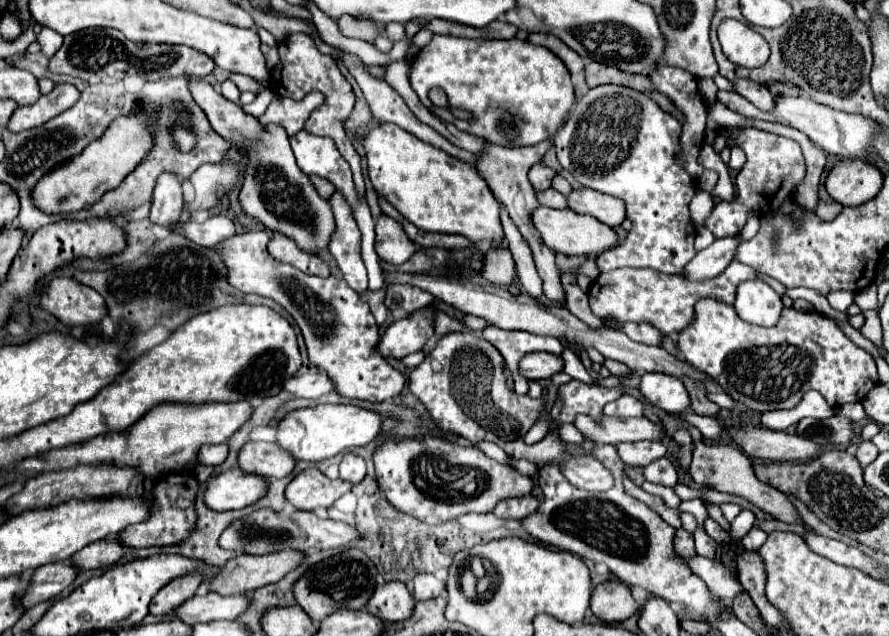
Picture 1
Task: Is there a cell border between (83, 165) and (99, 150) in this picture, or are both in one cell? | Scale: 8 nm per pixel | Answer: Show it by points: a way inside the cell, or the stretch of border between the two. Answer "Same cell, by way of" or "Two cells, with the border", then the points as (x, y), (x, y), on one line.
Same cell, by way of (91, 157)

